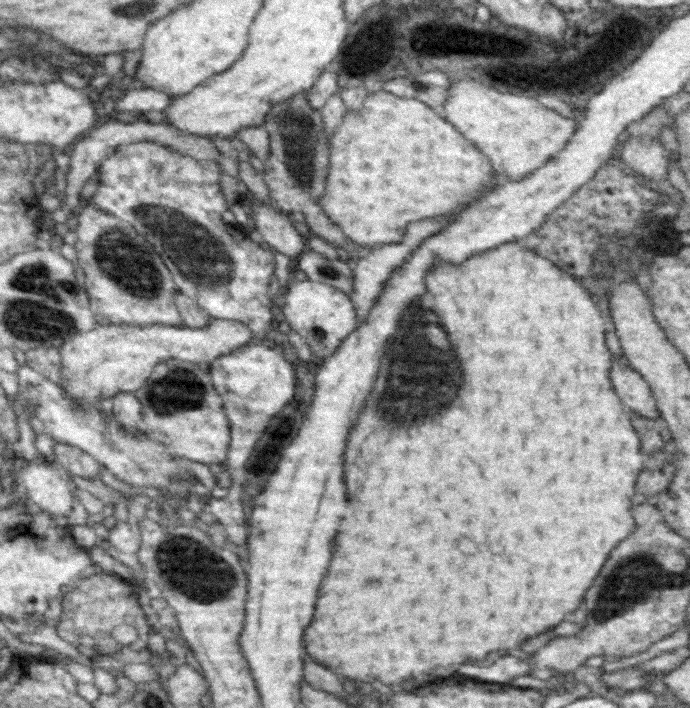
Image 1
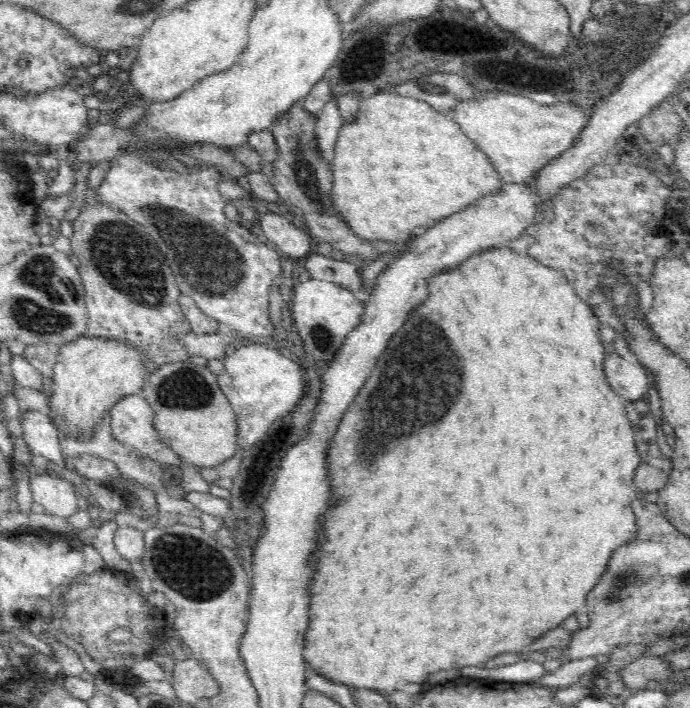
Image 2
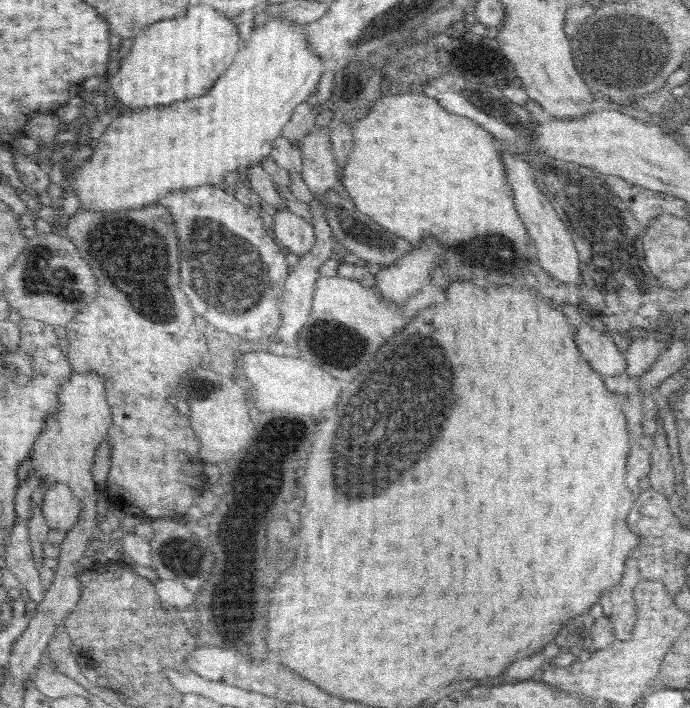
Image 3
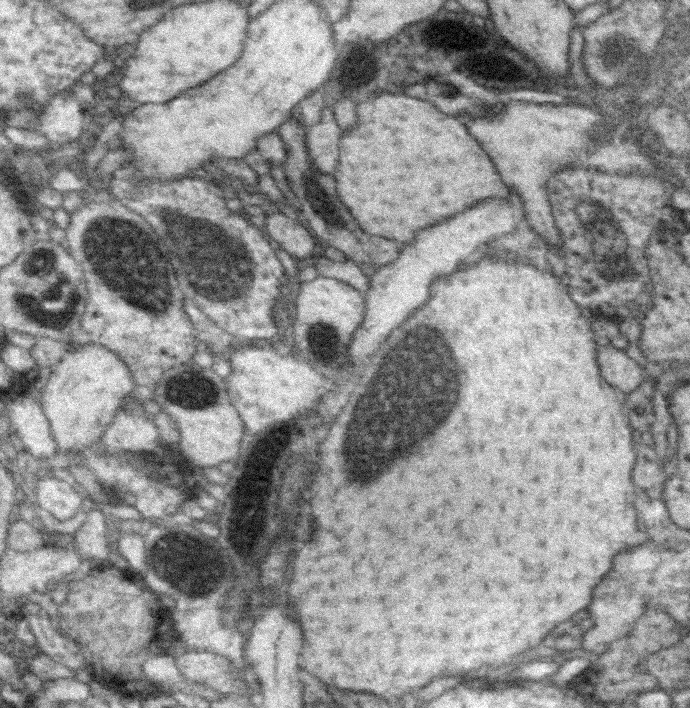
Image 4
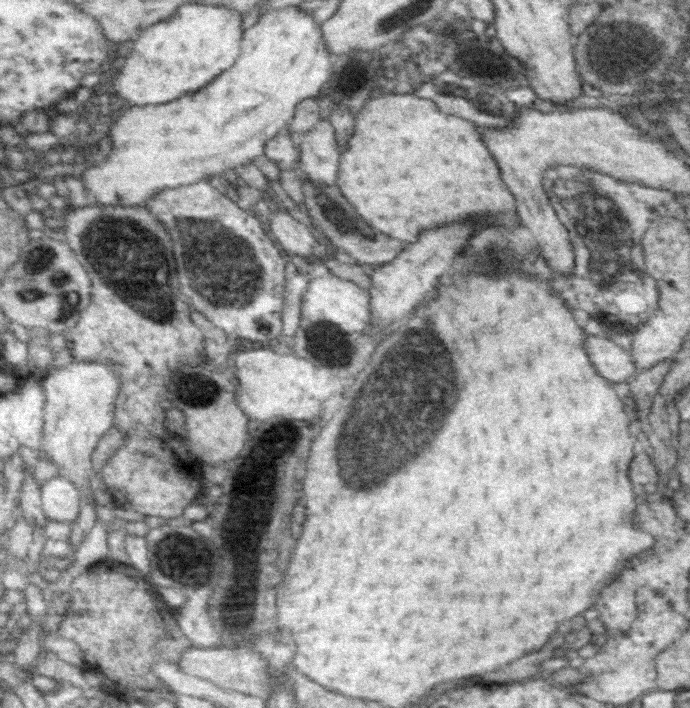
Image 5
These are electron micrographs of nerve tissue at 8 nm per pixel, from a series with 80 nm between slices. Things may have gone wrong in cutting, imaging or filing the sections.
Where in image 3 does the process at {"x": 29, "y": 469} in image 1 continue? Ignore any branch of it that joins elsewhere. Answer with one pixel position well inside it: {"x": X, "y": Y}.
{"x": 61, "y": 508}

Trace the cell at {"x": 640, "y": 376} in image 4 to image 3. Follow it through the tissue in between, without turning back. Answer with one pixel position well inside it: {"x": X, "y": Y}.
{"x": 599, "y": 351}

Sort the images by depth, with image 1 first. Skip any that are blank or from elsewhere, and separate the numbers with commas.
1, 2, 4, 5, 3

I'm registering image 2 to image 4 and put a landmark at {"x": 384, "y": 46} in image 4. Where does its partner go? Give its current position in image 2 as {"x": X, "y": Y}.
{"x": 384, "y": 46}

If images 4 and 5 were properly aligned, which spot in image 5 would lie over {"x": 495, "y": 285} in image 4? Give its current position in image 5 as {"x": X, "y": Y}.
{"x": 495, "y": 285}

